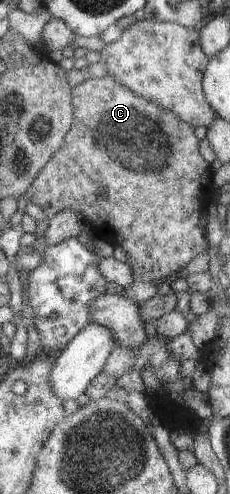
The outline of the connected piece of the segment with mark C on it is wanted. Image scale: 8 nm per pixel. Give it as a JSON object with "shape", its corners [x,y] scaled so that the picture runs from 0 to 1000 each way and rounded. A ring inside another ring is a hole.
{"shape":[[[487,150],[322,174],[317,213],[326,241],[283,289],[148,364],[113,401],[170,417],[213,443],[270,425],[352,429],[374,449],[426,466],[426,482],[548,514],[548,530],[574,538],[591,569],[678,575],[904,510],[896,453],[874,457],[870,441],[913,411],[904,391],[926,377],[930,344],[870,312],[870,279],[852,275],[843,255],[791,247],[687,206],[643,206],[583,190]],[[539,340],[583,352],[530,352]],[[439,381],[457,385],[443,397]]]}

